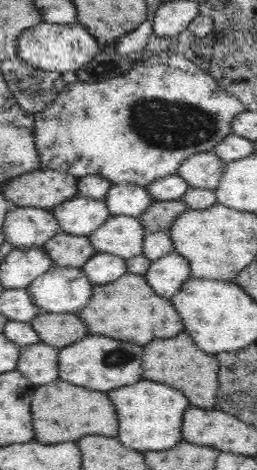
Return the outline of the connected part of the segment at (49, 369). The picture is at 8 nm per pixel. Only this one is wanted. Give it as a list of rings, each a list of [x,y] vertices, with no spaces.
[[[40,342],[19,347],[17,369],[32,384],[50,384],[59,379],[58,351],[55,346]]]

